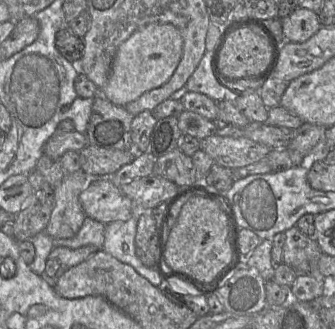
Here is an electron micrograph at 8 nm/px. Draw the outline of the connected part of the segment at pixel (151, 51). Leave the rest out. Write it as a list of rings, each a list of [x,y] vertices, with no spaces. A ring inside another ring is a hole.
[[[169,23],[145,25],[118,47],[108,82],[99,93],[111,103],[124,107],[142,94],[168,82],[181,60],[182,52],[183,38],[174,25]]]

